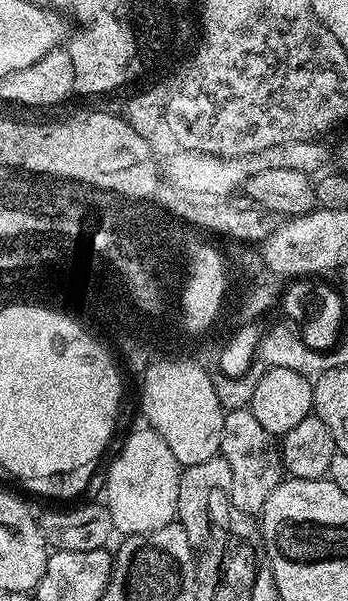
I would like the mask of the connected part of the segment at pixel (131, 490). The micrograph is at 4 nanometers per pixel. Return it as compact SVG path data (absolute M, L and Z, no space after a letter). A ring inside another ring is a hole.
M148 427L133 432L112 461L104 476L103 504L110 515L112 530L122 536L156 532L178 516L181 469L160 435Z

